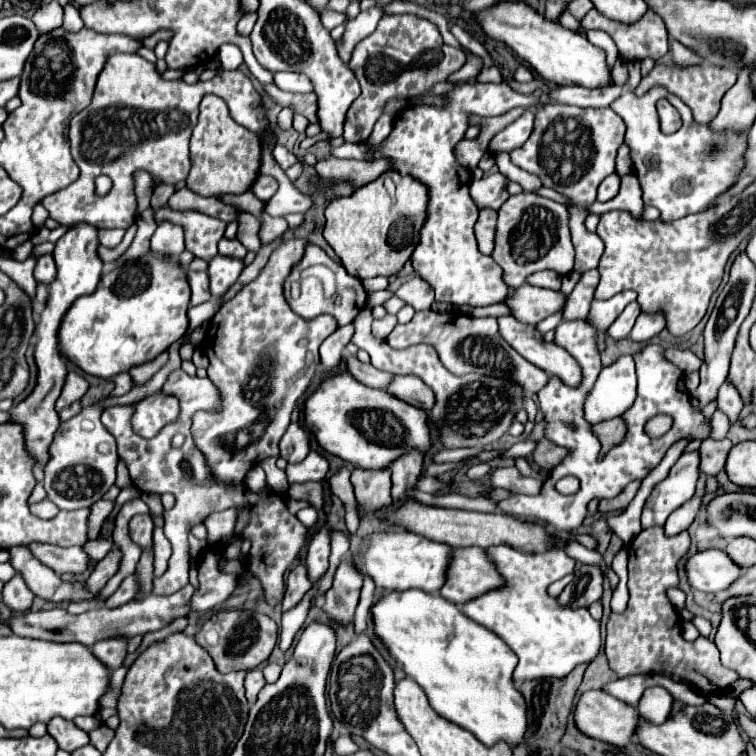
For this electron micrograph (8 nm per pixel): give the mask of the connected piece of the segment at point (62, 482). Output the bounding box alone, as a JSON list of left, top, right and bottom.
[45,407,117,511]

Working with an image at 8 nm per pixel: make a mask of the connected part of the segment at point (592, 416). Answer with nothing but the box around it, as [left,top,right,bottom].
[583,355,637,425]

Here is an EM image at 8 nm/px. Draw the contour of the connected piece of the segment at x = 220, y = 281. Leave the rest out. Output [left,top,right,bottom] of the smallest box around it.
[209,255,243,297]

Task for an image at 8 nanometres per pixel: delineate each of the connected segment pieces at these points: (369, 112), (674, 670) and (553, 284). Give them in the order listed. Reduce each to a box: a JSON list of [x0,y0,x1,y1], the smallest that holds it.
[[343,15,465,143],[605,527,741,697],[527,271,561,289]]

